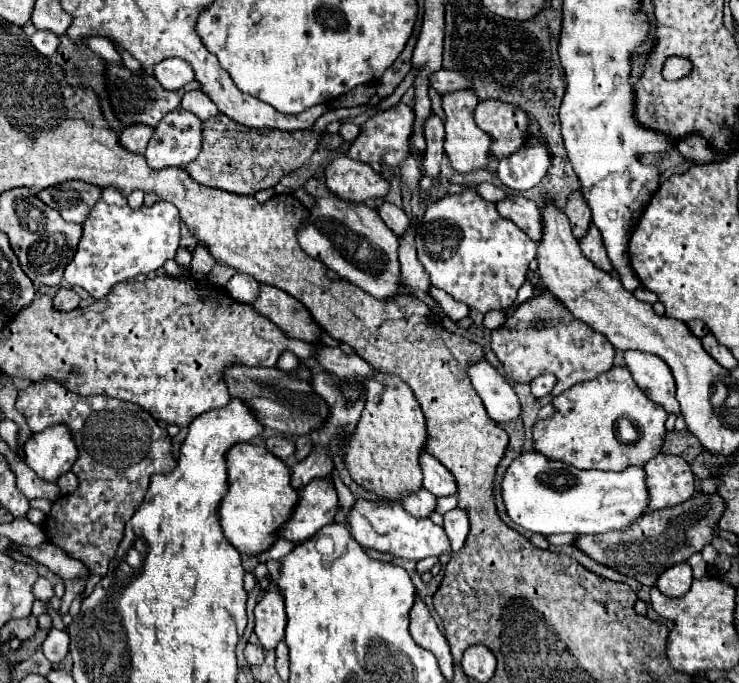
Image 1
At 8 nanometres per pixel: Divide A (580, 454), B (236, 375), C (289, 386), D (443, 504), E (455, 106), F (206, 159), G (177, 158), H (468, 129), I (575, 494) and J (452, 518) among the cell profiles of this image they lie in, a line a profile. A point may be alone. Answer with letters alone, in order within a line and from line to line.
A
B C
D
E H
F
G
I
J

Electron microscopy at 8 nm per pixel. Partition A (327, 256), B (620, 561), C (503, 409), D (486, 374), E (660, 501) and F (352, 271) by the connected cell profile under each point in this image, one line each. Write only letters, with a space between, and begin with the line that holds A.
A F
B
C D
E

